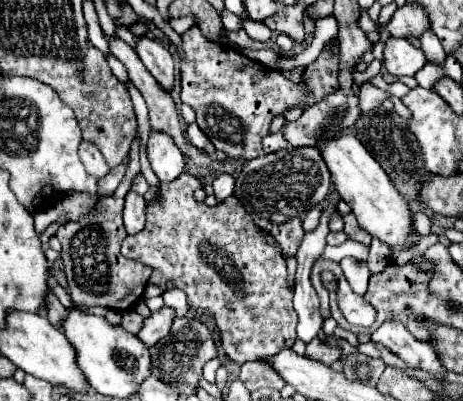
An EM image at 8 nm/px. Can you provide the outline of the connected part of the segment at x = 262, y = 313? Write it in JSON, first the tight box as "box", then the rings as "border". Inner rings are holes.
{"box":[122,173,298,363],"border":[[[182,173],[172,183],[162,183],[160,193],[152,205],[146,209],[146,227],[138,235],[128,235],[122,243],[122,255],[136,259],[152,267],[150,283],[168,289],[184,289],[190,301],[190,307],[198,313],[210,313],[222,335],[222,347],[226,355],[236,363],[260,361],[278,351],[292,347],[296,341],[296,323],[298,315],[292,307],[292,291],[286,283],[286,261],[276,243],[264,239],[264,231],[254,225],[242,203],[232,195],[224,203],[208,207],[194,199],[194,191],[200,187],[200,181]]]}

